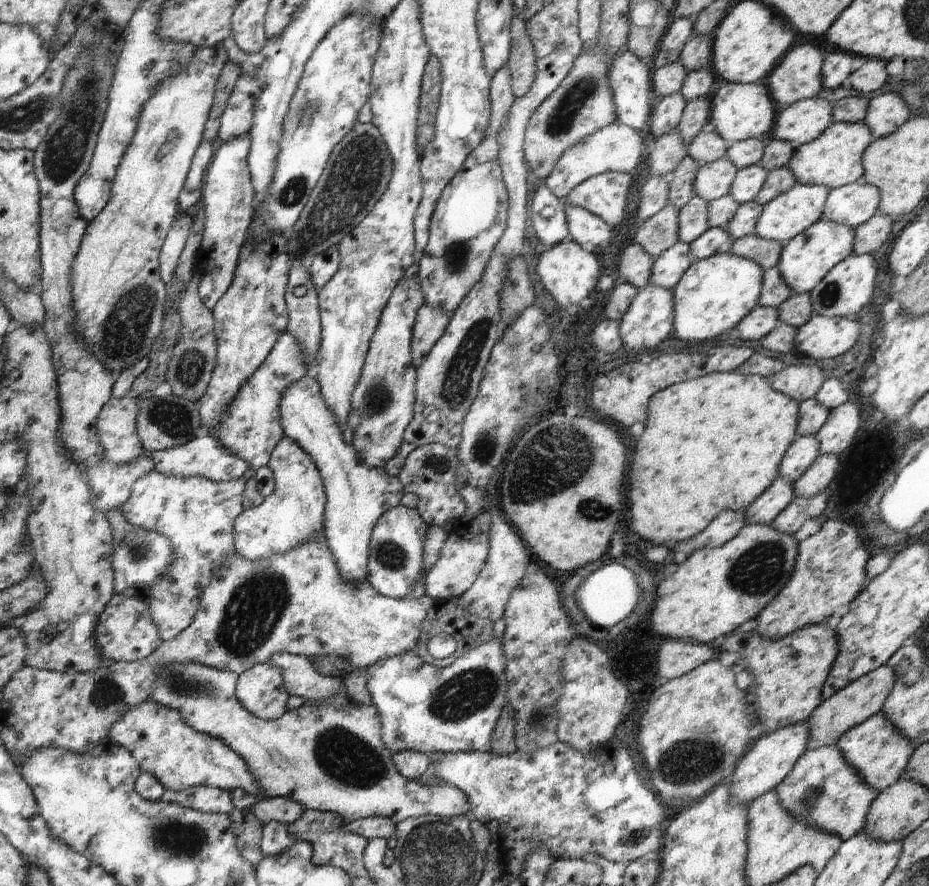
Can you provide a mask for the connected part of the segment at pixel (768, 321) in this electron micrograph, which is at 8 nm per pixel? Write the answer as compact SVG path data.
M754 307L735 326L738 329L740 340L756 342L766 336L780 324L778 310L774 307Z

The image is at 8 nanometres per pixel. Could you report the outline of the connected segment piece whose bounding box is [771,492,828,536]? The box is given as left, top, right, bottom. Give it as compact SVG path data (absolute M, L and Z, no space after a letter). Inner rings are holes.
M824 493L808 497L794 497L790 504L774 519L771 526L778 532L794 536L806 519L818 518L828 506Z

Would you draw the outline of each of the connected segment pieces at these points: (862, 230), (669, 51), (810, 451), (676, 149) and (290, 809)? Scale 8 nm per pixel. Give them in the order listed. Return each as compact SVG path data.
M877 212L870 220L854 229L853 250L855 255L874 254L890 236L894 217Z
M694 18L672 19L654 58L656 69L679 60L680 53L693 36Z
M815 435L797 437L791 442L780 461L779 476L794 483L819 455L819 442Z
M673 131L670 134L657 138L650 150L650 174L667 175L672 173L678 163L687 156L686 146L679 135Z
M289 797L260 799L259 803L254 803L254 806L251 808L254 816L262 824L270 821L278 821L285 825L294 822L303 810L303 805L290 800Z

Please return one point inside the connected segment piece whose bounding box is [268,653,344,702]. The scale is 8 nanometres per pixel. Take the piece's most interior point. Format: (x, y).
(301, 679)

